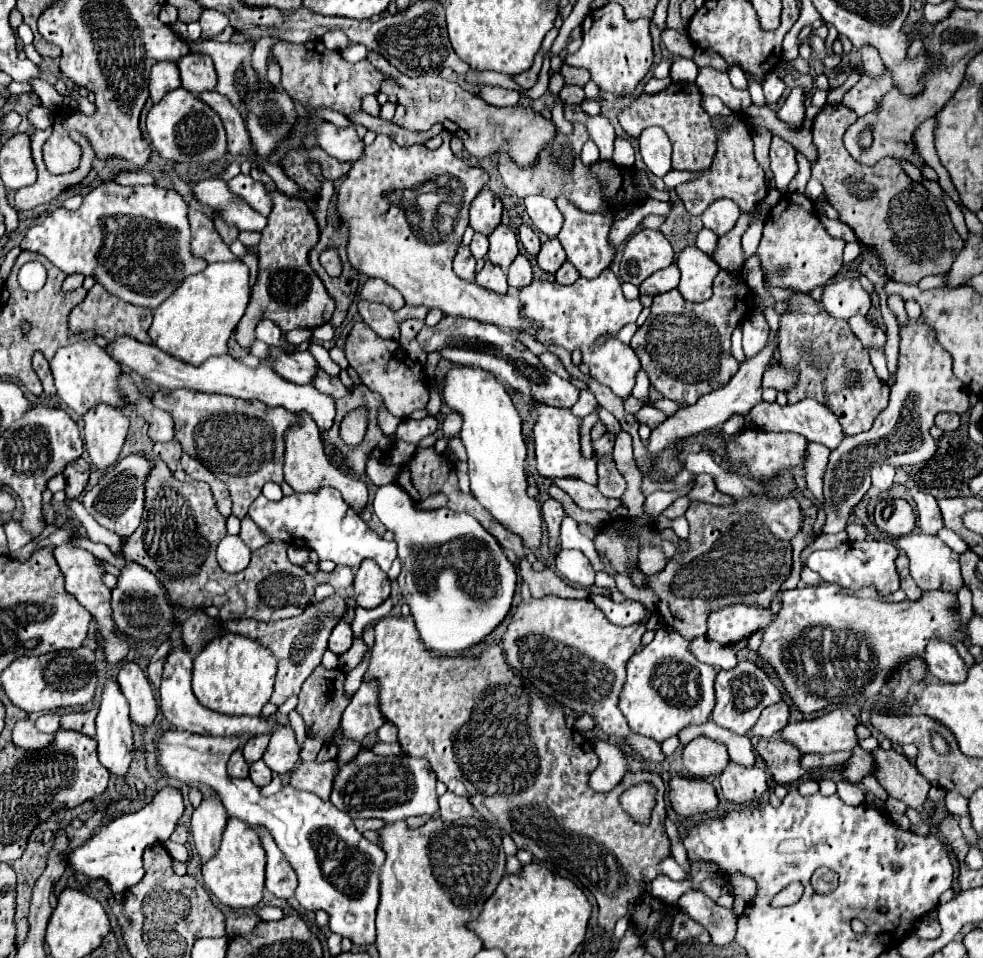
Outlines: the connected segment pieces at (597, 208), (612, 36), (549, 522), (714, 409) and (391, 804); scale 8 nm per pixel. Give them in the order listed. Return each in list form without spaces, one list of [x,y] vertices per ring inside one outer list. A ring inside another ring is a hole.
[[[574,122],[574,132],[571,135],[566,136],[557,132],[556,138],[553,138],[548,144],[544,146],[543,150],[540,150],[538,161],[534,162],[534,166],[528,166],[528,168],[520,168],[518,164],[514,164],[512,158],[508,158],[506,154],[500,154],[498,156],[498,172],[504,180],[504,184],[516,192],[520,198],[526,198],[530,194],[544,194],[548,198],[556,198],[558,194],[564,194],[572,204],[576,204],[580,210],[584,212],[606,212],[606,202],[604,202],[604,192],[602,192],[602,184],[598,182],[598,178],[592,174],[590,166],[586,166],[582,160],[580,160],[580,152],[584,145],[584,142],[588,140],[588,130],[584,124],[580,122]],[[563,144],[570,144],[574,152],[574,166],[572,170],[562,170],[558,166],[557,162],[550,158],[550,152],[558,150]]]
[[[606,4],[584,18],[582,30],[584,44],[576,54],[566,56],[566,64],[590,70],[592,80],[600,86],[602,92],[632,92],[652,66],[652,40],[648,20],[640,18],[630,22],[624,18],[620,4]]]
[[[548,498],[544,504],[542,504],[542,514],[544,514],[544,522],[548,526],[548,536],[550,536],[550,552],[552,554],[558,554],[560,552],[560,546],[558,546],[558,540],[560,540],[560,524],[562,524],[562,518],[564,518],[564,510],[562,510],[562,504]]]
[[[776,332],[774,338],[768,336],[766,346],[764,346],[756,356],[746,358],[746,360],[740,364],[740,370],[734,374],[734,378],[732,378],[724,388],[720,388],[720,390],[716,390],[716,392],[712,392],[712,394],[702,396],[702,398],[696,402],[696,406],[684,406],[684,408],[678,410],[674,416],[670,416],[666,422],[662,422],[658,428],[654,428],[654,430],[652,430],[652,436],[650,436],[650,440],[648,440],[648,446],[646,446],[648,454],[656,454],[658,450],[662,450],[664,446],[672,444],[672,442],[678,440],[678,438],[688,438],[688,436],[692,436],[692,434],[700,434],[700,432],[710,430],[710,428],[718,428],[718,426],[722,426],[722,424],[724,424],[730,416],[734,416],[734,414],[746,416],[746,414],[752,410],[752,406],[756,406],[758,402],[762,402],[762,386],[760,386],[762,374],[764,374],[768,362],[772,360],[776,348],[778,348],[778,332]]]
[[[360,750],[350,762],[340,762],[334,776],[330,802],[344,810],[350,818],[380,818],[384,822],[406,820],[408,816],[432,816],[438,810],[436,774],[428,760],[400,756],[376,756],[370,750]]]

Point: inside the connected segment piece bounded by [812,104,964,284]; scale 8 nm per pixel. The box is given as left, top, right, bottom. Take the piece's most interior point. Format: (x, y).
(887, 210)

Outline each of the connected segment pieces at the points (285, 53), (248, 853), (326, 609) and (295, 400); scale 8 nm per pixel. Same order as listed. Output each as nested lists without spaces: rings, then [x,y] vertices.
[[[276,42],[272,46],[272,56],[282,68],[282,88],[290,94],[290,98],[300,100],[308,106],[326,106],[344,116],[360,110],[360,102],[366,94],[378,94],[380,84],[384,82],[384,74],[376,70],[368,60],[360,60],[350,64],[342,60],[338,52],[330,52],[322,42],[308,44],[290,44]]]
[[[228,818],[228,824],[222,834],[222,842],[216,854],[202,866],[202,878],[206,888],[228,908],[256,908],[262,900],[264,890],[264,866],[266,852],[262,848],[260,836],[254,828],[246,826],[238,818]]]
[[[334,594],[324,600],[314,600],[310,602],[300,616],[288,618],[288,620],[278,620],[278,622],[258,622],[258,620],[228,620],[220,622],[220,632],[236,632],[248,638],[254,638],[266,648],[270,648],[278,660],[278,674],[276,674],[276,684],[270,702],[280,706],[284,700],[292,694],[298,694],[304,680],[314,672],[314,668],[320,666],[322,654],[326,652],[326,644],[330,638],[332,628],[344,618],[348,610],[346,598]]]
[[[120,338],[114,340],[112,344],[106,346],[106,352],[120,362],[124,368],[132,370],[134,374],[138,374],[140,378],[152,380],[154,384],[166,388],[166,390],[176,390],[176,388],[190,388],[190,390],[198,390],[198,392],[214,392],[214,394],[228,394],[228,396],[236,396],[236,398],[244,398],[244,400],[260,400],[268,406],[280,406],[286,408],[290,412],[308,412],[312,416],[312,420],[318,424],[320,430],[330,430],[334,424],[334,416],[336,416],[336,402],[332,396],[318,392],[314,386],[300,386],[300,384],[292,384],[288,380],[284,380],[282,376],[278,376],[272,366],[262,364],[258,368],[250,368],[242,362],[238,362],[232,356],[214,356],[208,358],[206,362],[202,362],[200,366],[192,366],[186,364],[182,360],[176,360],[174,356],[162,352],[158,346],[150,346],[150,344],[142,344],[138,340],[132,338]]]

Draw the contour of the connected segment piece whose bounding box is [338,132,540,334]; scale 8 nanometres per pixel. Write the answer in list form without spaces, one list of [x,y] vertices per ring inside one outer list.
[[[444,132],[444,144],[438,150],[428,150],[422,144],[400,148],[392,138],[378,134],[374,142],[364,148],[362,158],[356,162],[356,170],[352,170],[352,174],[346,176],[338,194],[340,220],[350,224],[348,242],[350,264],[360,274],[380,278],[394,286],[404,296],[406,304],[426,304],[430,308],[446,310],[446,314],[450,316],[494,324],[498,328],[506,328],[512,332],[532,334],[534,330],[540,328],[540,324],[520,314],[520,302],[514,292],[496,296],[494,292],[488,292],[486,288],[480,288],[474,282],[468,284],[466,280],[460,280],[452,270],[452,260],[458,252],[462,234],[468,226],[468,206],[478,196],[478,192],[488,184],[490,176],[484,168],[472,168],[464,160],[456,158],[448,146],[448,138],[450,134]]]

